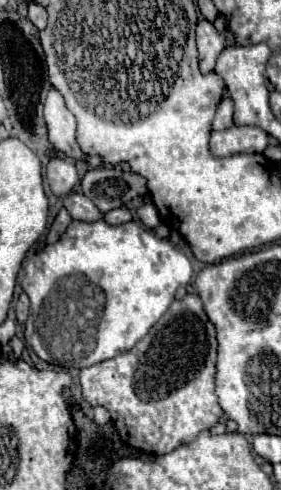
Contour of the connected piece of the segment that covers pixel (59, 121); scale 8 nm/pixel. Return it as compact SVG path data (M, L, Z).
M49 90L43 102L43 118L49 132L49 142L69 158L85 162L87 156L81 152L75 140L75 116L67 110L63 96L57 90Z

